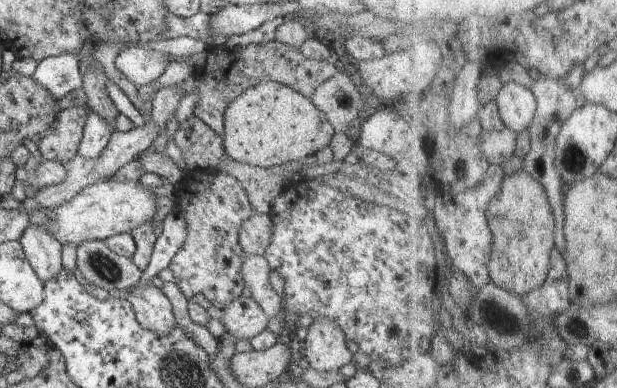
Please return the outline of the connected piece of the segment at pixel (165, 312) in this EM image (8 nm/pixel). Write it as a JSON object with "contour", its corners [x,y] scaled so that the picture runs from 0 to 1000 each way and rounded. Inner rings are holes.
{"contour":[[[246,732],[216,735],[206,773],[214,784],[222,825],[254,861],[271,861],[287,830],[274,768]]]}

